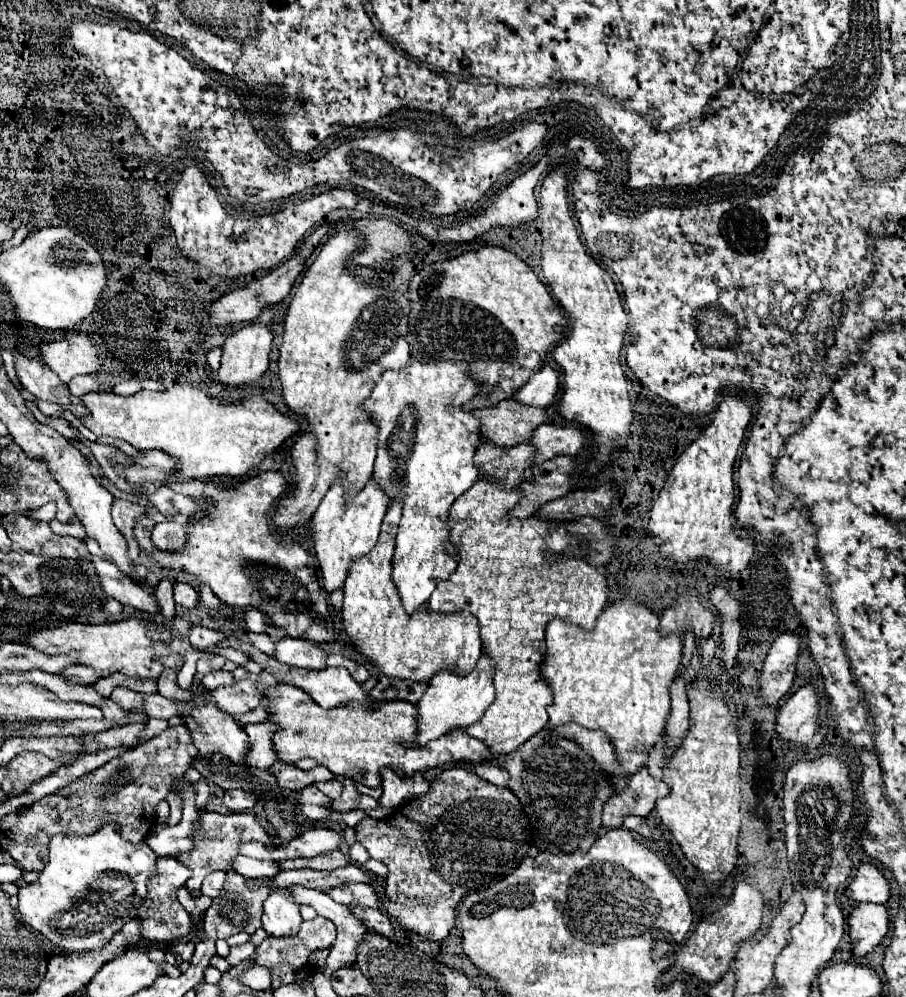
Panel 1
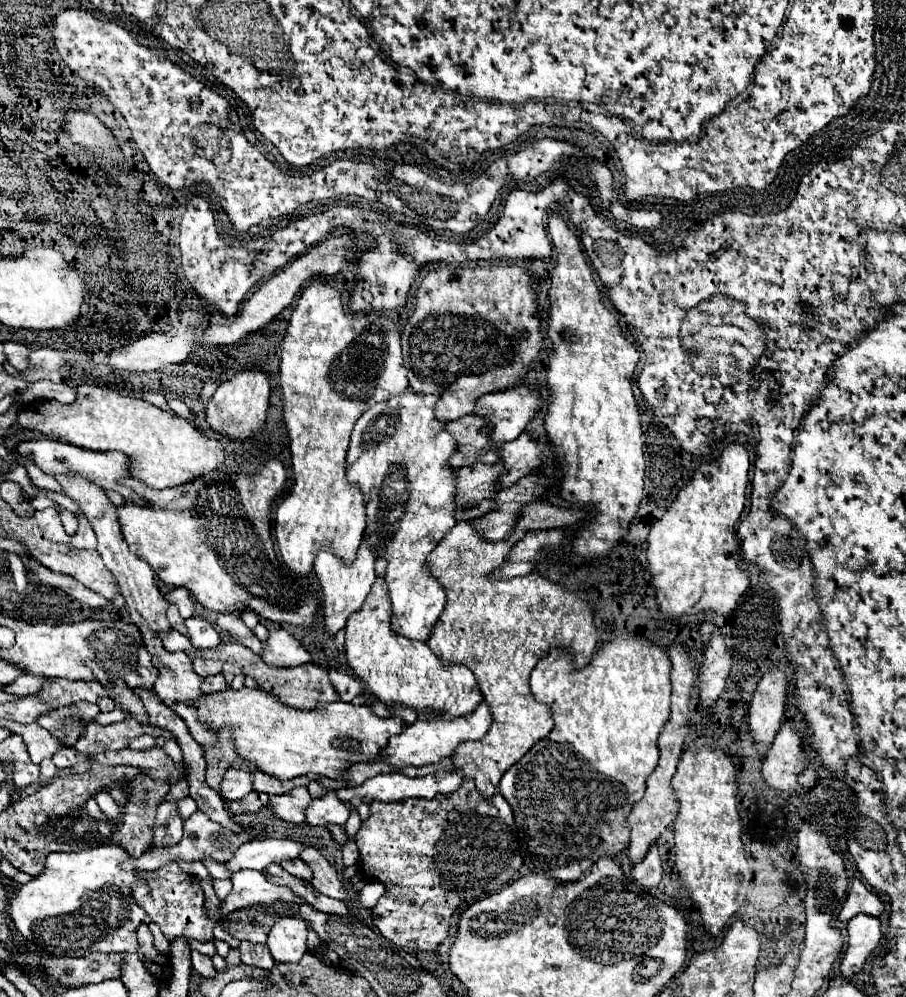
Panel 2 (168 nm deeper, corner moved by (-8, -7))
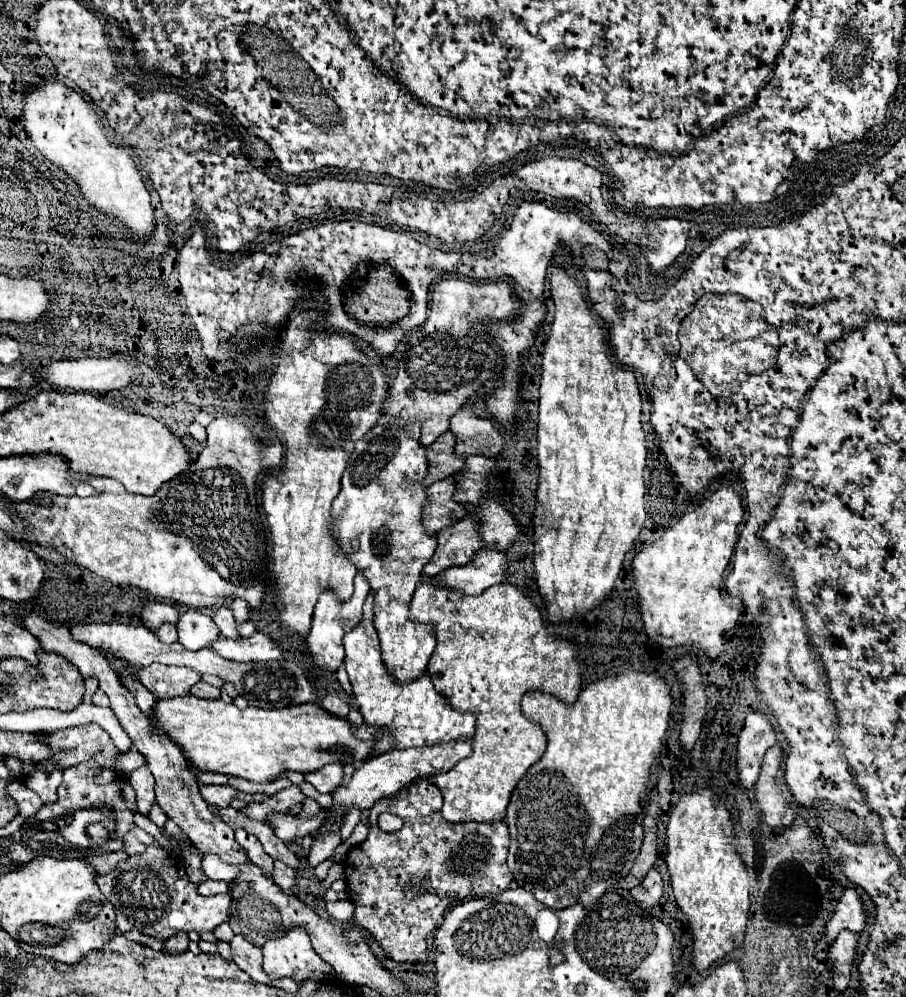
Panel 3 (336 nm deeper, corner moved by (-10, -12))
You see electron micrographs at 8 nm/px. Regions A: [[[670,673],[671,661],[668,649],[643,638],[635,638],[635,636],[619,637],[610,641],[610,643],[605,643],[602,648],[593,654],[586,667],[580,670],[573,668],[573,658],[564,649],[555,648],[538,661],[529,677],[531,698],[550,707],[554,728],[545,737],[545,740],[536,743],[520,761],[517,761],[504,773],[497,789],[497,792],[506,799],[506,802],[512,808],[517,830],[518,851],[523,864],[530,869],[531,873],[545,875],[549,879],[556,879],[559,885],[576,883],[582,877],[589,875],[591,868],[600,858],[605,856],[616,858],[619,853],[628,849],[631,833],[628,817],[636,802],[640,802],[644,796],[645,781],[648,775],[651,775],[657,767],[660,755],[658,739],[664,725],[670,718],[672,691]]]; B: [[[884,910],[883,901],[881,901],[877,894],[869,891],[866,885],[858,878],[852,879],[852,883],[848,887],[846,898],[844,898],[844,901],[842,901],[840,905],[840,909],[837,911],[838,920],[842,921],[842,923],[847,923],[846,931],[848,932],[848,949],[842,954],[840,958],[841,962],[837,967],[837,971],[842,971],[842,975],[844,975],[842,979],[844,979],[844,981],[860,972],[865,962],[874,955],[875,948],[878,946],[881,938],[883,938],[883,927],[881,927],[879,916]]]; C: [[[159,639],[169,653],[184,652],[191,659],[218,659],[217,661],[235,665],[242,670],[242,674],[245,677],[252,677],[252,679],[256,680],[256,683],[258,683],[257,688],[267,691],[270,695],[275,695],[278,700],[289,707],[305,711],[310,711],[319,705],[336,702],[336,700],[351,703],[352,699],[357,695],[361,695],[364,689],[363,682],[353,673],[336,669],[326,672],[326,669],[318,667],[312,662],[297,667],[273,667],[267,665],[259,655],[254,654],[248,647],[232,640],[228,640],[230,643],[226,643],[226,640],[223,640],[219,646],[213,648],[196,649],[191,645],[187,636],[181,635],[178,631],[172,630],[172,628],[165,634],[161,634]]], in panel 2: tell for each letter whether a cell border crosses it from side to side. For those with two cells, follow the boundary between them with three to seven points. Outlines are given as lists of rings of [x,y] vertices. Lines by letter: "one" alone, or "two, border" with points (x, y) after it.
A: one
B: two, border (878, 917), (859, 913), (847, 924)
C: two, border (329, 672), (329, 682), (339, 699)

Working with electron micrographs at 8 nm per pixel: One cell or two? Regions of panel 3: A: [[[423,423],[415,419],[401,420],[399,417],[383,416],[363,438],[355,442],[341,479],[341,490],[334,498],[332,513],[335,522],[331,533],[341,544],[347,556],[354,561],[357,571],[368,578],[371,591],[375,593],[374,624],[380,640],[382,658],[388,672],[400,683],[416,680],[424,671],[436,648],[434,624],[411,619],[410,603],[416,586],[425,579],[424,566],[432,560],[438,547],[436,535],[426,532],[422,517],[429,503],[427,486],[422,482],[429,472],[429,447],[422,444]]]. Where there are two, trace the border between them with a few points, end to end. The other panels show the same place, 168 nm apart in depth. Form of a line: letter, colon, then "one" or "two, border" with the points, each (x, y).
A: one

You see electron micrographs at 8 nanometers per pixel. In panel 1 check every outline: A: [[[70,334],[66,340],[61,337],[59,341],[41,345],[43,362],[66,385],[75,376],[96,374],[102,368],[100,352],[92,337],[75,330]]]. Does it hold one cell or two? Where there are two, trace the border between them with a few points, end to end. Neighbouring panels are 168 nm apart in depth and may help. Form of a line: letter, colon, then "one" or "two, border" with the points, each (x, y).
A: one

